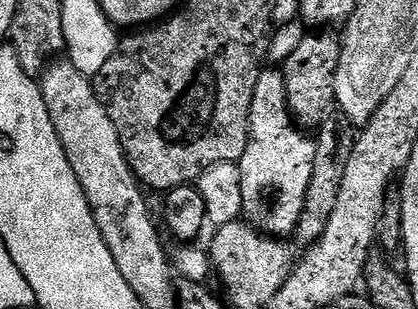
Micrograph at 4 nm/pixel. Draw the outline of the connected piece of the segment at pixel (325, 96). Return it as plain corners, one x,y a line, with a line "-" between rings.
308,33
304,41
281,64
280,70
284,77
284,85
288,93
290,114
295,124
307,132
314,133
330,115
336,111
336,69
340,65
342,44
339,36
334,33

